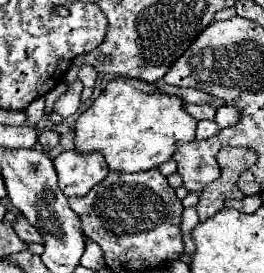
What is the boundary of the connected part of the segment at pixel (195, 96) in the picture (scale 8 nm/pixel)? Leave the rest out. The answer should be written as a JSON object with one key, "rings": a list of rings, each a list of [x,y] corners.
{"rings":[[[157,83],[157,89],[159,91],[163,91],[163,93],[169,93],[169,95],[177,95],[177,97],[181,97],[181,99],[185,99],[187,103],[203,103],[203,105],[213,105],[215,109],[219,109],[219,107],[223,107],[225,105],[225,101],[223,99],[217,99],[217,97],[211,97],[211,95],[207,95],[207,93],[203,93],[203,91],[197,91],[197,89],[183,89],[183,87],[167,87],[165,83]]]}

